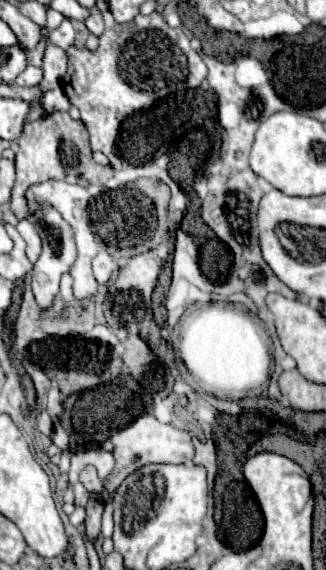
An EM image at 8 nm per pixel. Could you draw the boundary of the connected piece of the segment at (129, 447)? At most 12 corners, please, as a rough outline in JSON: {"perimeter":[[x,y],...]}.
{"perimeter":[[152,414],[116,430],[110,440],[114,492],[146,464],[194,458],[190,434]]}

